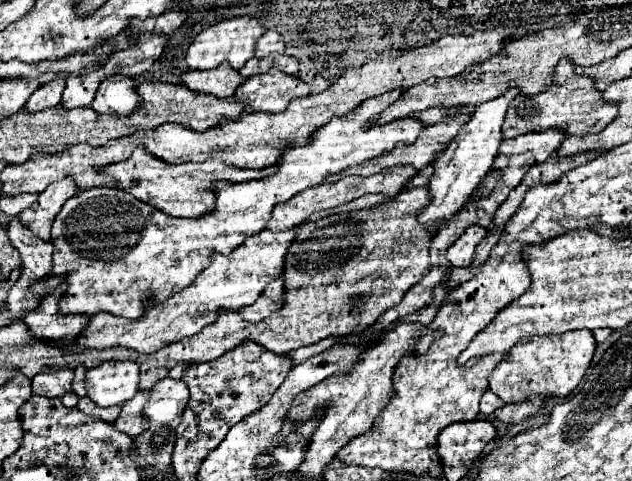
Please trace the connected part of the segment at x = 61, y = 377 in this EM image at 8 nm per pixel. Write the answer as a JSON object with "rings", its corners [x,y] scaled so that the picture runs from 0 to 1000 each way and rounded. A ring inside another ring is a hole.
{"rings":[[[73,767],[51,788],[51,817],[54,821],[76,821],[76,825],[98,825],[111,813],[114,796],[114,767]]]}

